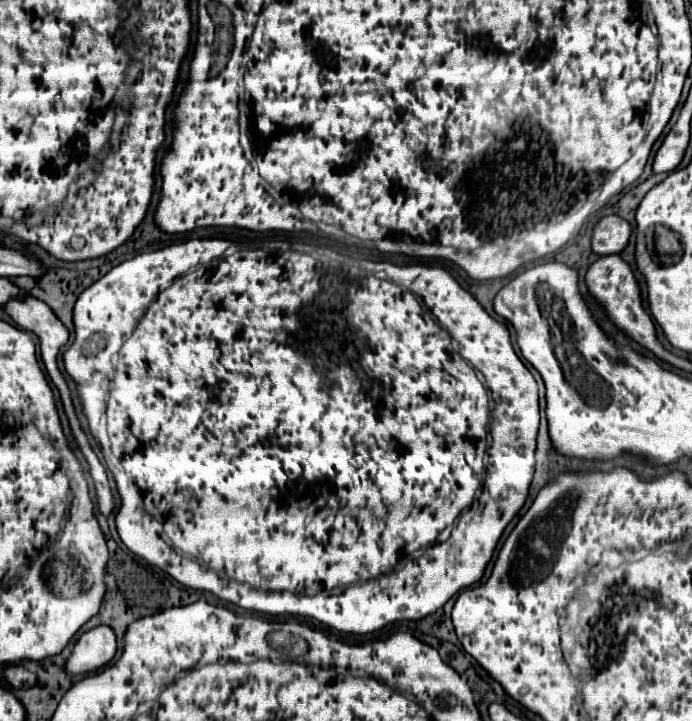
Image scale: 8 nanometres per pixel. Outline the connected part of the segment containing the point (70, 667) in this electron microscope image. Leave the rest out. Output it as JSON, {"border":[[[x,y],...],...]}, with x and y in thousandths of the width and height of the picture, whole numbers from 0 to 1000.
{"border":[[[143,867],[117,881],[108,892],[105,906],[97,917],[97,931],[111,936],[123,931],[137,931],[155,922],[169,906],[169,883],[166,875],[155,867]]]}

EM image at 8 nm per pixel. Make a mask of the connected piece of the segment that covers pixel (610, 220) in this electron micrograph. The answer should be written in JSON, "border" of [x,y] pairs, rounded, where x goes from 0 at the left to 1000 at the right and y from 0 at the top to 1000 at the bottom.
{"border":[[[880,298],[871,301],[857,320],[857,348],[863,354],[895,354],[912,331],[912,312],[909,307],[897,304],[895,298]]]}

